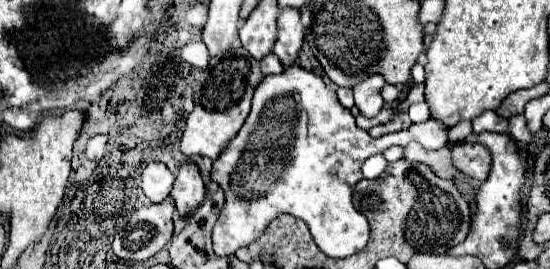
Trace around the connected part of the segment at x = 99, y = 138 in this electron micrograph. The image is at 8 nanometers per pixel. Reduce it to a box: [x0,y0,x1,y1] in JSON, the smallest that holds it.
[86,135,108,161]

